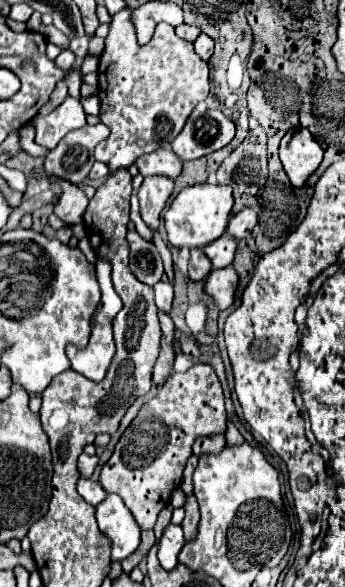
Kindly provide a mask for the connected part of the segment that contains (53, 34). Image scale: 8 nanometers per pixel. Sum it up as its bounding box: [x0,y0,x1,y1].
[40,24,70,50]

